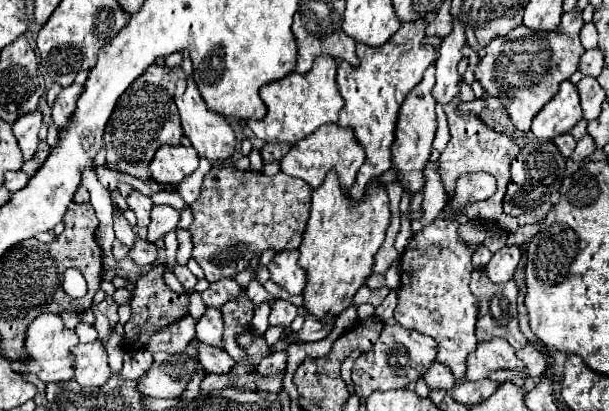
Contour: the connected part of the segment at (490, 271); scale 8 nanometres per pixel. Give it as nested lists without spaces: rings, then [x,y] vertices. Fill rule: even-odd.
[[[515,245],[503,247],[503,249],[493,253],[491,261],[485,267],[485,273],[489,275],[489,279],[493,283],[505,283],[505,281],[513,279],[513,271],[515,271],[519,259],[521,259],[519,247],[515,247]]]

